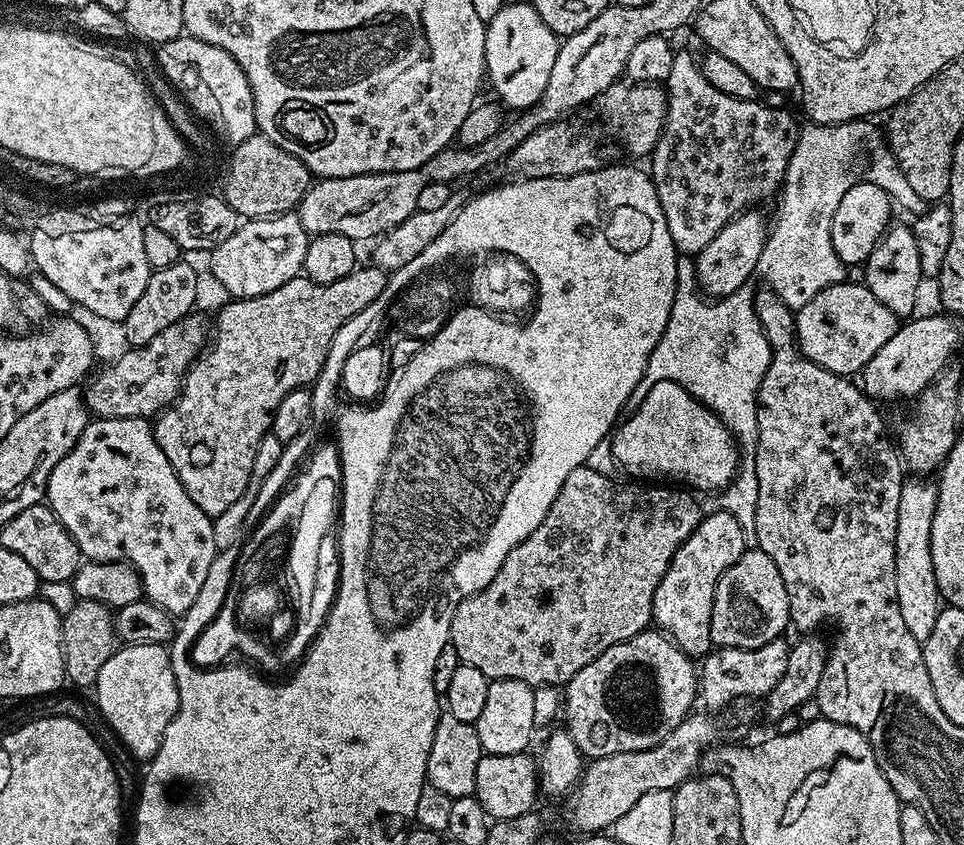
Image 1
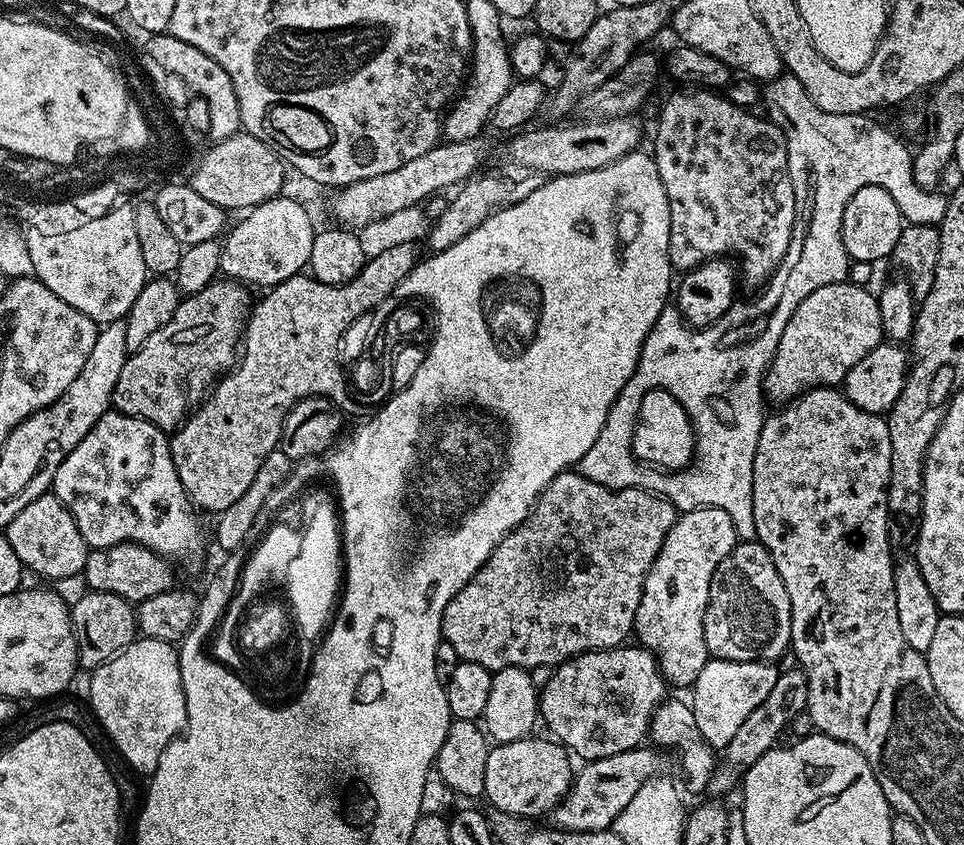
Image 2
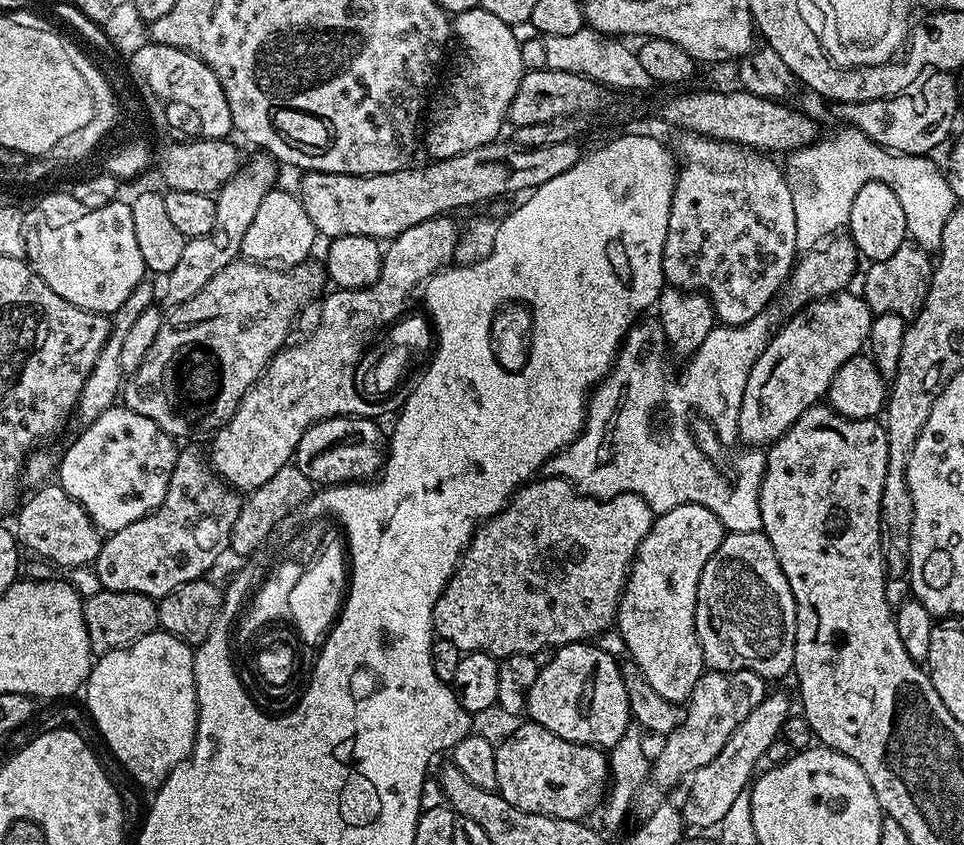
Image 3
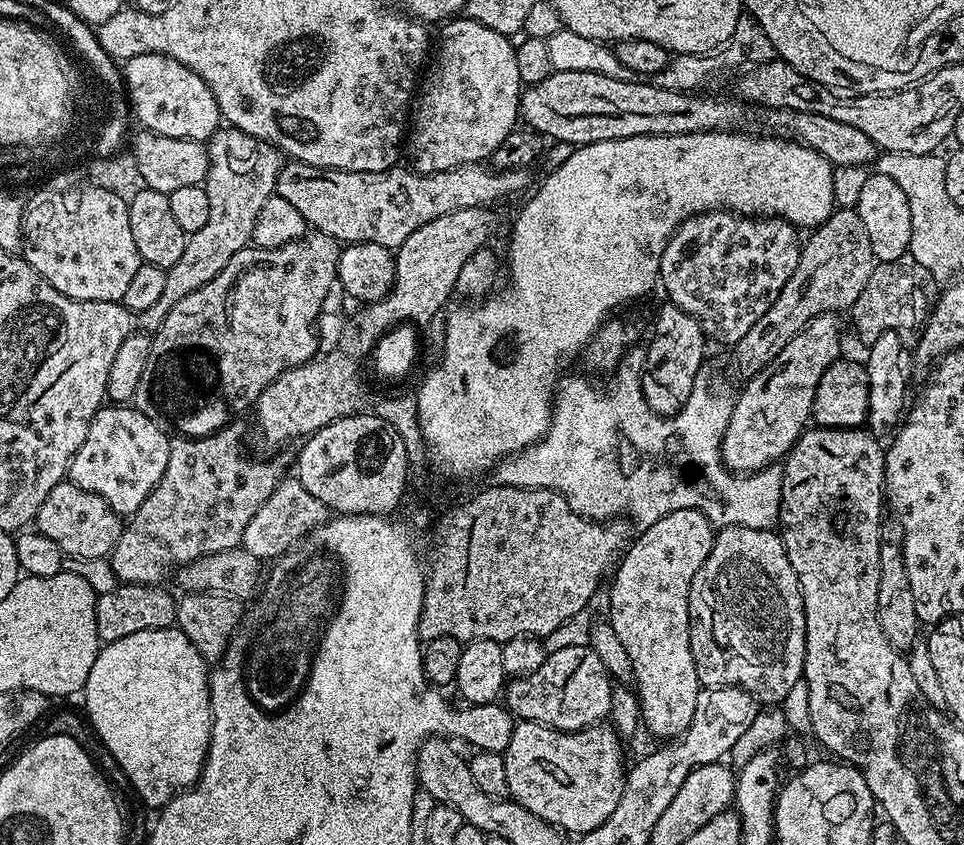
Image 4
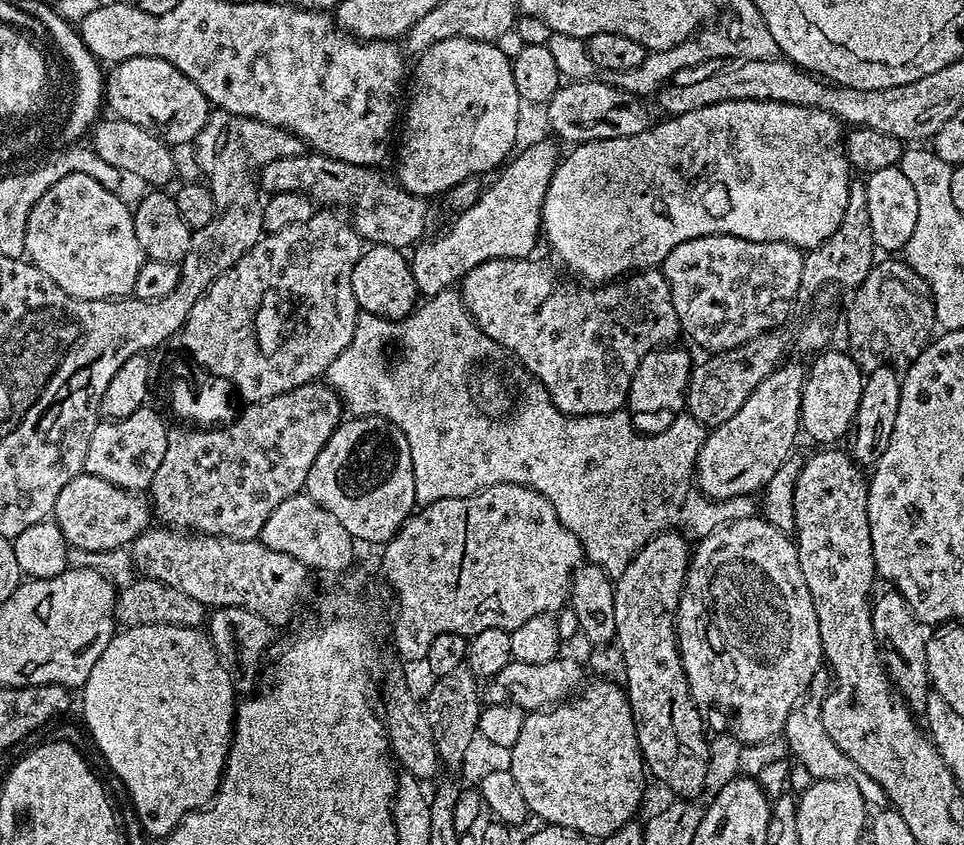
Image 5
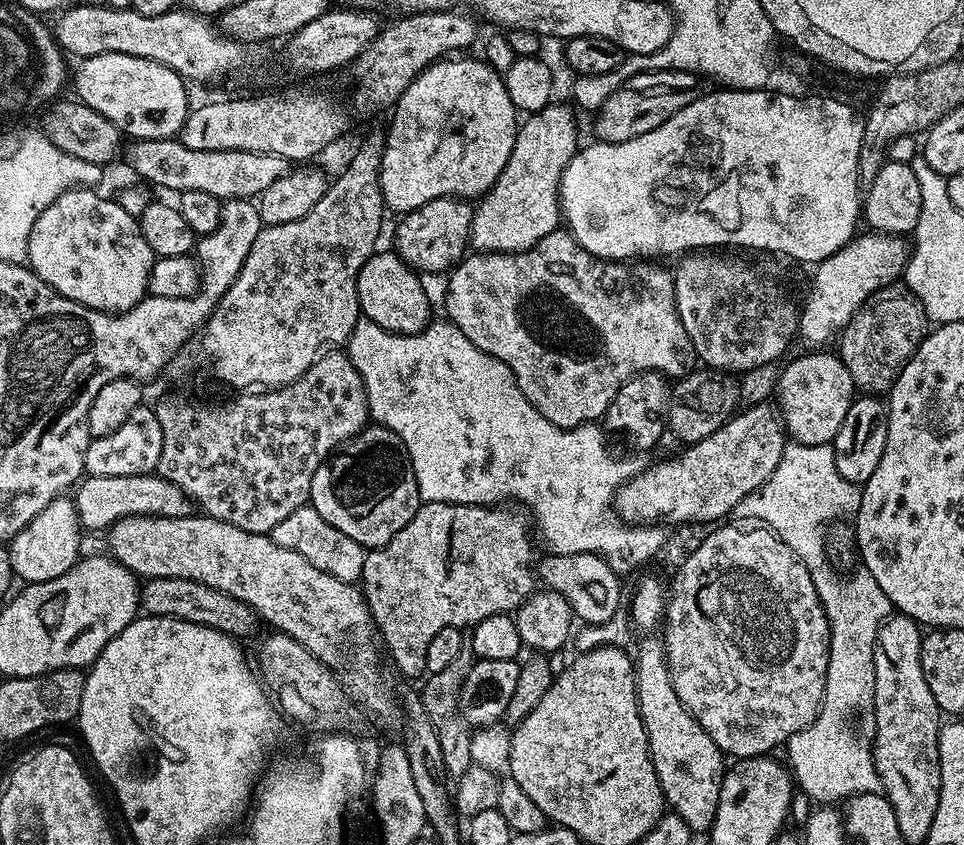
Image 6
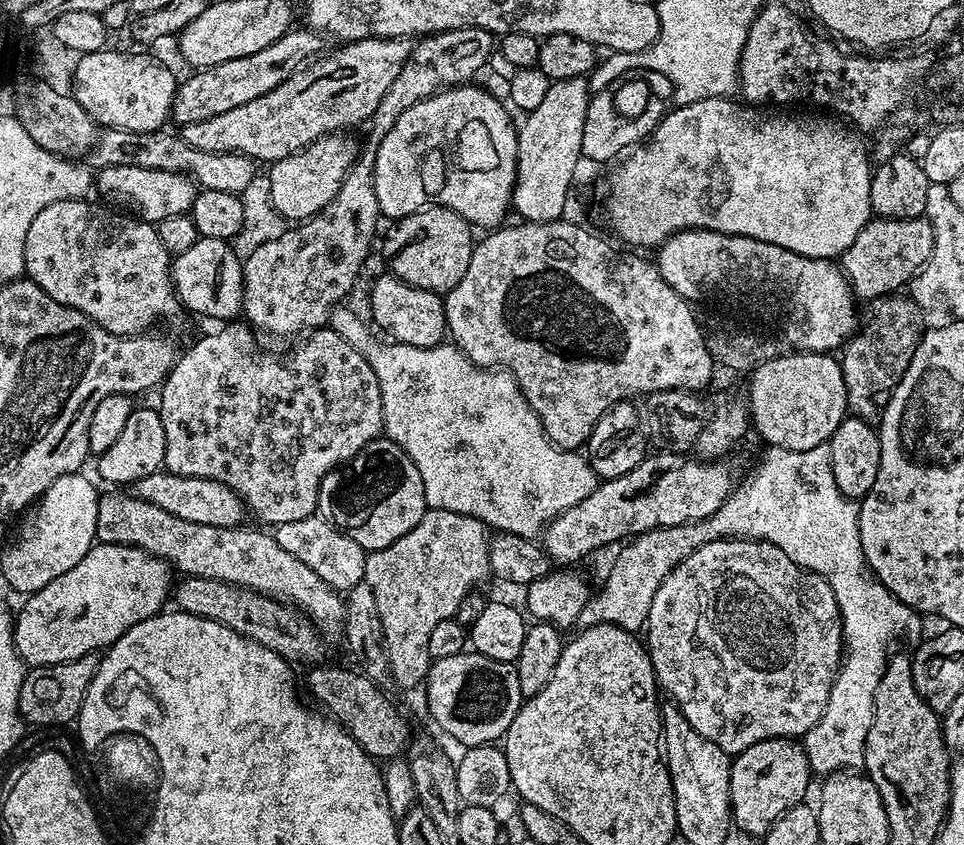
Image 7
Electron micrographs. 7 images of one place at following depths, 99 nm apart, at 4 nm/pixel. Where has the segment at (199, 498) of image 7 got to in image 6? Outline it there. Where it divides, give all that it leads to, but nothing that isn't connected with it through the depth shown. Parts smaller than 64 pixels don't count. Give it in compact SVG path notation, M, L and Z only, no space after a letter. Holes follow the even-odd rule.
M121 474L118 478L85 475L79 481L75 492L74 499L81 529L88 531L89 528L92 532L103 533L111 528L114 522L131 516L182 518L191 516L194 512L192 499L181 488L155 474Z

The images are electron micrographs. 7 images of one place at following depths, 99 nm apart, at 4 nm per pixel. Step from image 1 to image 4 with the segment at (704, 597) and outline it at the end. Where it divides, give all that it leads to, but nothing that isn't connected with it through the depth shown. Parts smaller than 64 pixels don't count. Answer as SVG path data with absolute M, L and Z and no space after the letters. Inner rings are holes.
M674 510L674 514L658 518L658 522L639 534L641 536L627 545L626 551L615 565L611 577L612 593L608 596L608 612L612 615L609 617L614 626L614 634L618 634L622 646L626 646L626 654L630 654L634 691L640 699L643 727L648 727L654 735L661 736L661 741L671 742L690 726L690 718L694 718L694 706L698 706L698 694L702 687L690 646L688 595L694 574L698 574L702 562L706 562L712 549L714 525L698 510Z

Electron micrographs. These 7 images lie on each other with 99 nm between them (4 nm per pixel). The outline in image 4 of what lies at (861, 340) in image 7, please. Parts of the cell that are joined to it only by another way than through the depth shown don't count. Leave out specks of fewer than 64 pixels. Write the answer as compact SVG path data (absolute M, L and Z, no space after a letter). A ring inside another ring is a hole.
M910 254L894 258L894 262L877 263L870 274L870 282L866 282L862 294L858 294L858 302L854 302L850 310L852 324L856 327L857 334L864 339L863 343L870 345L874 338L878 338L878 334L893 332L898 334L901 345L915 345L930 311L928 284L930 285L930 277L926 266L922 266L922 262Z

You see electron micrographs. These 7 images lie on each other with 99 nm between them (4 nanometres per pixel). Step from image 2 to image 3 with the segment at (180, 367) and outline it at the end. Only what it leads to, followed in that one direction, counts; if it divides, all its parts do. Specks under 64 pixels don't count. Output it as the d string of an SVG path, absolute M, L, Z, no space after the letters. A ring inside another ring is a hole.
M243 258L232 260L230 266L222 266L222 270L218 270L218 274L214 274L214 278L210 278L210 282L206 282L206 286L202 286L202 290L198 290L194 298L175 305L165 315L162 330L158 330L158 338L154 338L154 346L146 350L142 366L138 366L138 370L131 373L123 385L123 407L134 410L134 414L148 416L167 436L179 437L180 420L172 409L172 395L176 392L176 371L184 364L185 374L190 379L204 384L205 390L208 391L208 397L204 401L193 402L193 418L201 420L209 430L227 424L236 407L240 405L241 398L264 372L264 367L289 343L288 335L292 332L296 315L312 299L315 301L325 291L324 284L326 285L326 268L321 261L319 264L316 258L309 258L302 264L285 268L256 264Z

